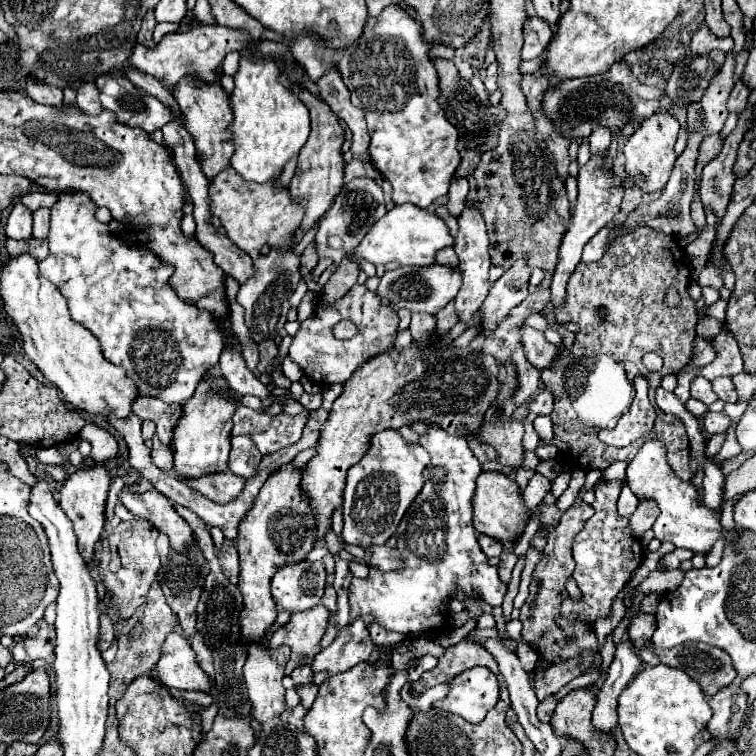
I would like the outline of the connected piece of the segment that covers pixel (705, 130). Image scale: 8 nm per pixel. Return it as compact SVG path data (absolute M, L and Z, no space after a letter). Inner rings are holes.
M728 52L724 68L716 76L712 76L710 86L706 88L706 92L700 100L702 110L706 112L706 120L700 128L700 134L704 138L708 138L710 134L720 132L720 128L724 126L724 122L728 118L726 100L728 100L728 94L732 90L732 68L734 68L734 58Z

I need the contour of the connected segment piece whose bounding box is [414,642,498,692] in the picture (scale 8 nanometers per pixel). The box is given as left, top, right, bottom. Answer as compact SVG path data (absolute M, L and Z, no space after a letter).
M458 642L456 646L446 650L434 670L424 672L422 678L414 682L414 692L424 692L436 684L444 684L452 680L458 672L474 666L484 666L494 674L498 672L498 664L494 664L494 656L490 656L490 652L484 652L484 648L474 642Z

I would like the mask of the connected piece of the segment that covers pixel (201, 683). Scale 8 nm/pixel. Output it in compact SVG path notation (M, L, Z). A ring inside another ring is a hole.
M172 632L162 644L162 656L154 668L154 676L174 690L202 690L208 692L212 682L198 666L190 640Z

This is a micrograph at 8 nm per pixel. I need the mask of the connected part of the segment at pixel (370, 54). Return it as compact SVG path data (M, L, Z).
M388 6L380 16L368 18L362 36L342 50L338 70L346 88L352 94L352 104L364 110L370 132L370 156L378 172L392 184L392 202L410 202L418 208L426 208L436 198L448 194L450 180L458 168L458 130L446 120L438 104L438 76L428 60L430 42L422 40L422 26L410 18L400 6Z

